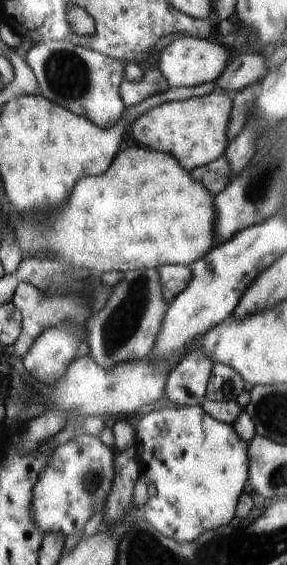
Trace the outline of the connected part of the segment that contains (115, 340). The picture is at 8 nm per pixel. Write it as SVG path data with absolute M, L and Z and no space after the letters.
M131 270L115 287L107 303L86 321L84 339L91 356L106 370L149 357L169 302L163 299L158 271Z

